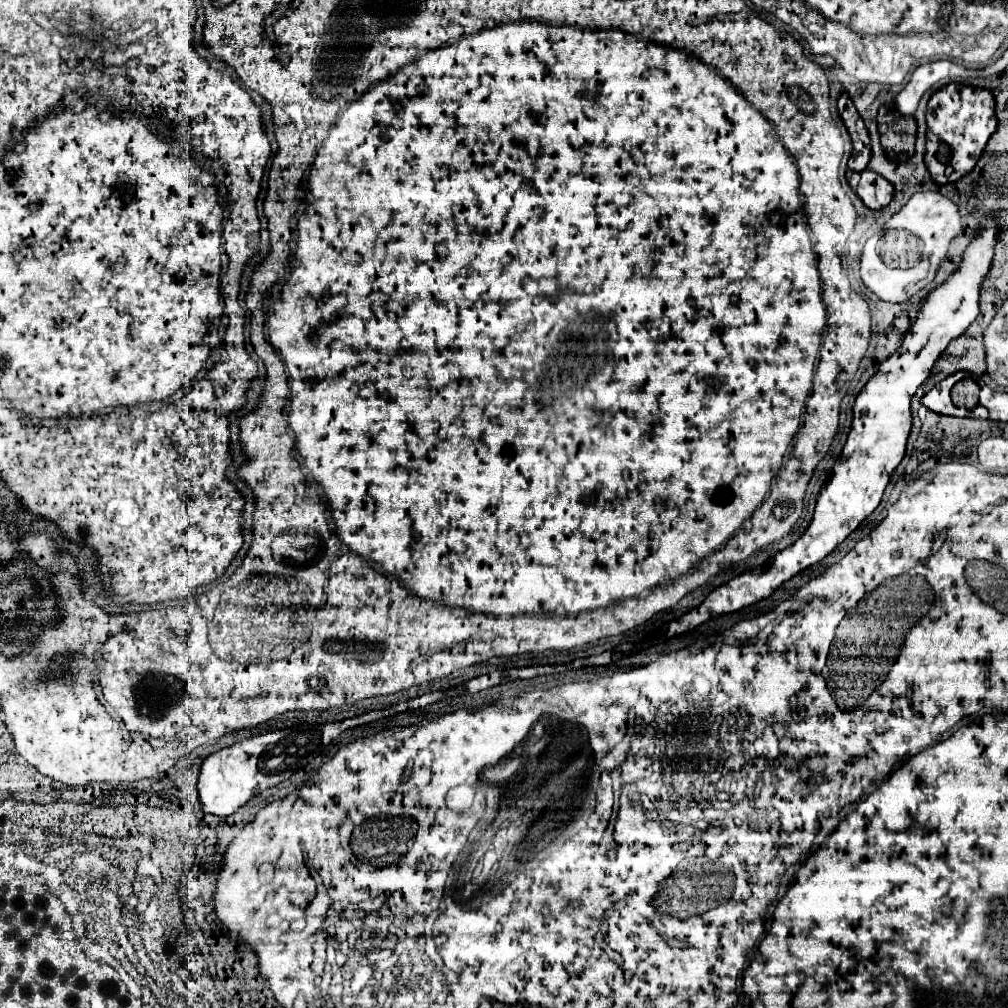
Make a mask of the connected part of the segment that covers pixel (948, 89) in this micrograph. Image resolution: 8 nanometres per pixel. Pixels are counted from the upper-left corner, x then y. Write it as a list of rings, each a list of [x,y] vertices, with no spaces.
[[[947,84],[939,88],[927,104],[927,158],[925,164],[935,182],[941,178],[959,180],[969,174],[981,158],[989,138],[997,130],[995,98],[987,88]]]

